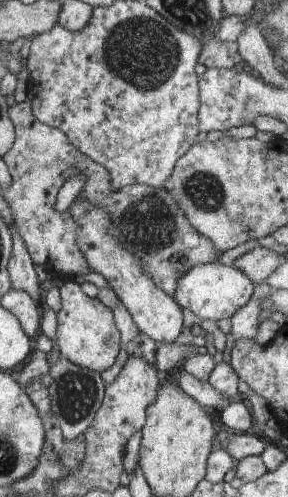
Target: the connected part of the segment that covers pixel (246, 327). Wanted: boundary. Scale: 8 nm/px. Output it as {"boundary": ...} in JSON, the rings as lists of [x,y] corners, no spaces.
{"boundary":[[[264,282],[261,287],[254,287],[253,290],[255,293],[249,302],[245,306],[240,307],[230,318],[231,331],[229,333],[232,335],[232,339],[234,339],[234,344],[242,340],[252,340],[254,338],[259,325],[260,301],[268,299],[272,289]]]}

